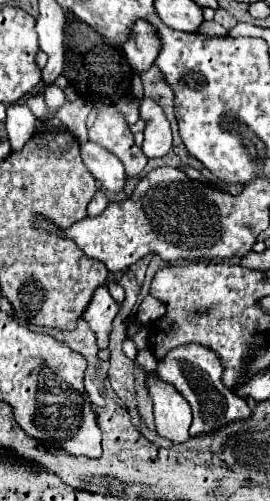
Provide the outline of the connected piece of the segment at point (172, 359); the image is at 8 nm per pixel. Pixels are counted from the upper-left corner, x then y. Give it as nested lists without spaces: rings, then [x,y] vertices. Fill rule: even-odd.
[[[203,345],[177,347],[157,365],[159,379],[173,385],[191,405],[191,411],[193,411],[193,423],[189,429],[191,437],[209,435],[233,421],[243,421],[251,417],[249,405],[221,383],[221,373],[223,373],[223,367],[219,357]]]

